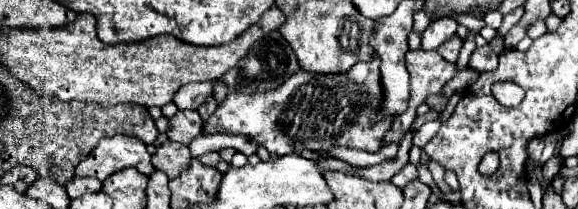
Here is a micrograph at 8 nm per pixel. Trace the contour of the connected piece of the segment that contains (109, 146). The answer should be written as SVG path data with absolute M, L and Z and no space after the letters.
M117 134L111 138L103 138L89 154L89 158L77 164L75 176L93 176L105 180L129 166L137 168L143 174L151 174L155 170L151 164L151 154L139 138Z

